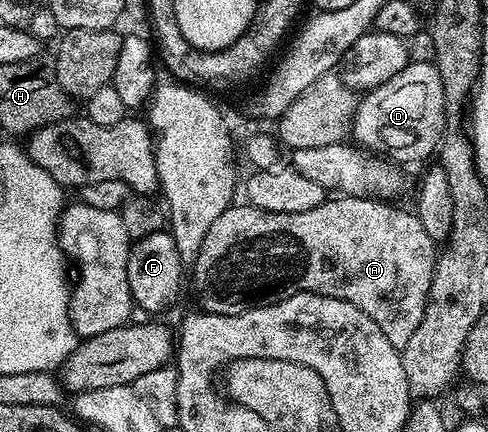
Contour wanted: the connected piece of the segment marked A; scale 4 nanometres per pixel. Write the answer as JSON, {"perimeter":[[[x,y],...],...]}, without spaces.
{"perimeter":[[[339,194],[334,198],[324,200],[321,206],[313,206],[313,210],[301,210],[301,214],[270,212],[269,210],[254,208],[252,204],[246,202],[232,203],[230,208],[223,211],[221,218],[217,218],[217,222],[213,222],[213,226],[209,226],[209,232],[205,234],[205,238],[201,242],[201,248],[193,261],[193,267],[195,267],[195,296],[199,299],[198,307],[205,312],[229,316],[244,311],[244,309],[256,302],[267,302],[272,298],[282,297],[284,294],[316,292],[322,296],[332,296],[333,298],[341,298],[345,302],[353,302],[353,306],[357,306],[362,312],[369,314],[369,318],[373,318],[373,322],[377,322],[377,326],[381,326],[381,334],[385,334],[385,338],[389,338],[392,346],[402,350],[409,342],[409,338],[413,338],[413,330],[417,330],[417,326],[423,317],[424,306],[427,304],[427,290],[431,285],[431,278],[435,269],[436,241],[427,233],[425,226],[421,226],[421,222],[414,211],[407,209],[406,212],[403,208],[395,209],[389,204],[382,204],[385,202],[379,198],[349,196],[346,194]]]}

